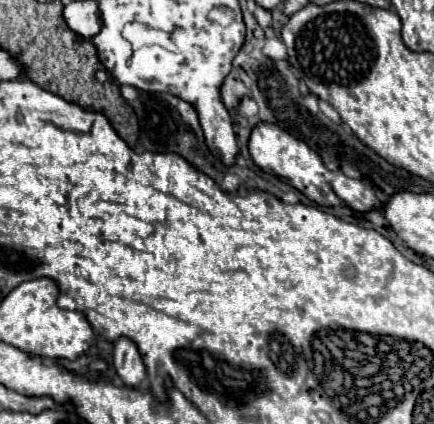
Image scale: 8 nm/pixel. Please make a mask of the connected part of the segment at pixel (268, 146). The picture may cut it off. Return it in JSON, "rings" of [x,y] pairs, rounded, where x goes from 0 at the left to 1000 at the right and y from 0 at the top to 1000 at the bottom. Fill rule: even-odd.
{"rings":[[[597,290],[578,309],[574,361],[578,361],[578,375],[588,380],[588,389],[601,394],[611,408],[634,408],[643,417],[666,422],[666,436],[689,446],[707,469],[717,469],[735,483],[749,483],[749,488],[767,488],[767,465],[776,465],[767,432],[763,432],[767,408],[744,389],[740,370],[707,337],[671,323],[661,309],[643,304],[638,295]]]}

